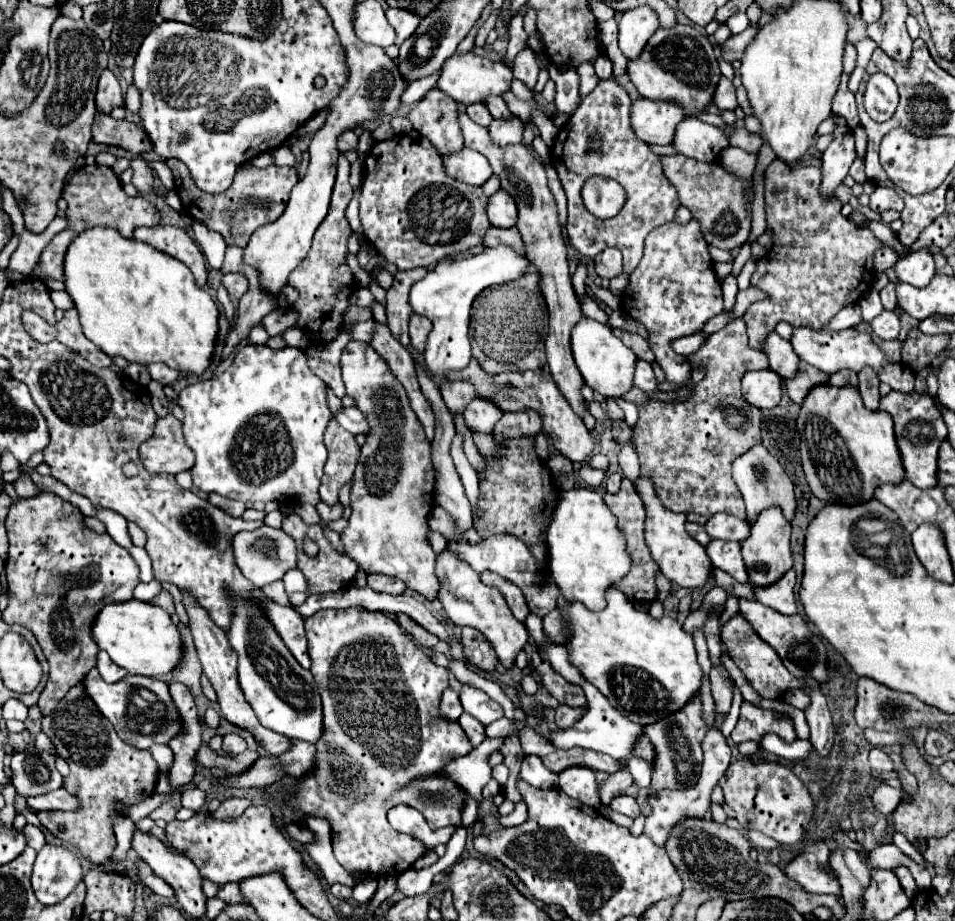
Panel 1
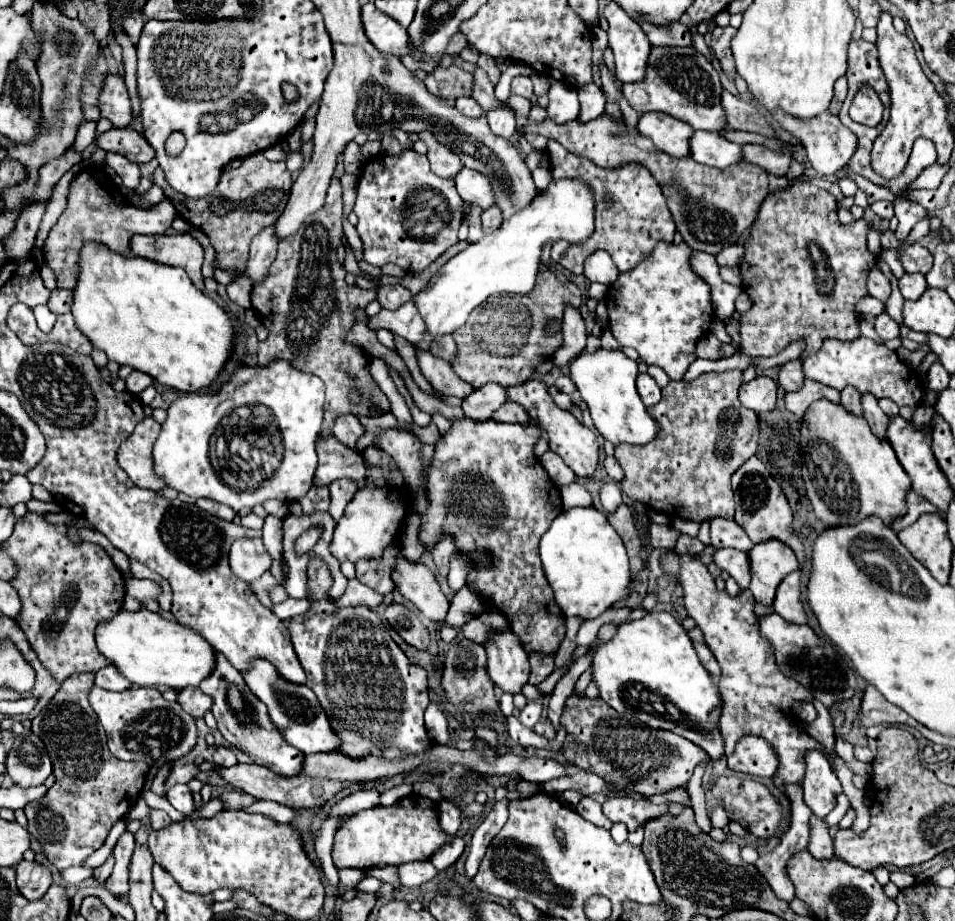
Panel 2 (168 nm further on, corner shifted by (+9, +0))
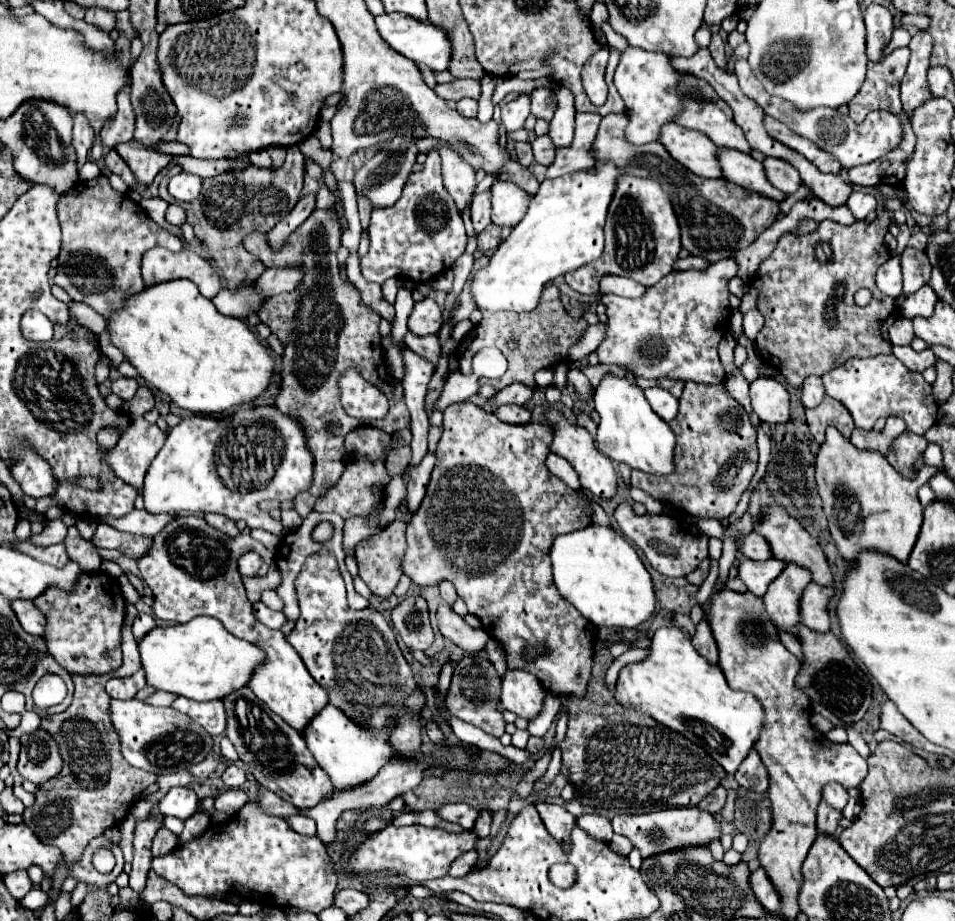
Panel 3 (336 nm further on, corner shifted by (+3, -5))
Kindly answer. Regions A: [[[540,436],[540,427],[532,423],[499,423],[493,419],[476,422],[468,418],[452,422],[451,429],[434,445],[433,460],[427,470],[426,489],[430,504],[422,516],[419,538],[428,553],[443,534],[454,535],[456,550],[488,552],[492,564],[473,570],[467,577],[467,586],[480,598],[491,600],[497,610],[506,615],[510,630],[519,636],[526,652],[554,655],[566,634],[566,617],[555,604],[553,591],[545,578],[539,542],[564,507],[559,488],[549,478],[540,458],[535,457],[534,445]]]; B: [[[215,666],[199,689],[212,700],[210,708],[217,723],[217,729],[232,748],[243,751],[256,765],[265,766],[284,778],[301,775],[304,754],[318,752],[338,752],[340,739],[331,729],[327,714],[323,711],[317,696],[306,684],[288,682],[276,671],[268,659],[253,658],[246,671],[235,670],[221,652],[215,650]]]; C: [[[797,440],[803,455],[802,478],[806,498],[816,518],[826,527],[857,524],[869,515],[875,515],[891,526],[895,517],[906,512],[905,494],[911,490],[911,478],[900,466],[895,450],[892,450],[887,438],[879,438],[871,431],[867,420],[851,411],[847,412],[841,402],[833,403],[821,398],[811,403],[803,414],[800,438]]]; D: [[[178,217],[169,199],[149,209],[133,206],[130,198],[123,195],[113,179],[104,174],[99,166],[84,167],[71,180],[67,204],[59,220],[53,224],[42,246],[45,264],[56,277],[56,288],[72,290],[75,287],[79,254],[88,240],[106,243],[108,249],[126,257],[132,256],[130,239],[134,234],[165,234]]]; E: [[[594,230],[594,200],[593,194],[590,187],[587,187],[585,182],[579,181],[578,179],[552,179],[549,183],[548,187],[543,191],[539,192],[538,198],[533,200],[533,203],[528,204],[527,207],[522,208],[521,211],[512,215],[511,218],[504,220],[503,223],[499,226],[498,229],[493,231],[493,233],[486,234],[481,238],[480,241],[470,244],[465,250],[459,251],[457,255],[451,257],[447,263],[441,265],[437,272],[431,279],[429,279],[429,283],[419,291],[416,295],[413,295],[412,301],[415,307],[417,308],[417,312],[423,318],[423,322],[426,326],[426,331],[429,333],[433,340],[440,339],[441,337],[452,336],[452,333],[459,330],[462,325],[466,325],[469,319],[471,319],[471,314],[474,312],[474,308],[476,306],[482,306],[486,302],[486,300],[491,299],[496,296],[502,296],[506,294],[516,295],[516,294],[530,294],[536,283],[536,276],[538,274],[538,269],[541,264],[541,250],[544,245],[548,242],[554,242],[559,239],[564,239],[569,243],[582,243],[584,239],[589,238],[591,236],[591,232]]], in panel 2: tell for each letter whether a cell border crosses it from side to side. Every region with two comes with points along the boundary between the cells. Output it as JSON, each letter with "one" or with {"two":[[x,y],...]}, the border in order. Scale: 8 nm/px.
{"A":"one","B":{"two":[[240,672],[246,687],[266,707],[270,720],[281,733],[281,736],[304,753]]},"C":"one","D":"one","E":"one"}

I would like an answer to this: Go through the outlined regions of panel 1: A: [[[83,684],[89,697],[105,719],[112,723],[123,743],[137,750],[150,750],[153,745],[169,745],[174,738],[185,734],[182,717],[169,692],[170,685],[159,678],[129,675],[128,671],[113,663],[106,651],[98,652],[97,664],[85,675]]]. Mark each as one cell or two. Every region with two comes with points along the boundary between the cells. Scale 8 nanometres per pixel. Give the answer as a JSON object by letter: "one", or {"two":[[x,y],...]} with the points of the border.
{"A":{"two":[[94,668],[107,682],[117,682],[128,674]]}}

